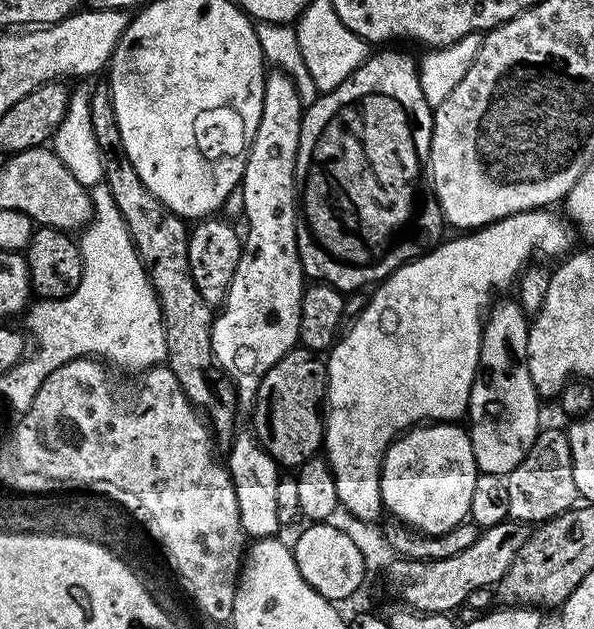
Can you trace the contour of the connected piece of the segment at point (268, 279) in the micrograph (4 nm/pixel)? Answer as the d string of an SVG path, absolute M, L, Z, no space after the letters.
M273 71L265 78L265 90L263 91L263 115L259 119L259 131L255 131L253 141L249 145L249 158L245 161L245 173L241 176L239 191L243 195L243 218L249 224L249 230L244 230L243 244L241 246L241 258L235 267L235 275L229 284L229 290L225 293L225 301L219 306L219 312L214 316L213 326L211 327L211 351L213 358L217 361L217 366L223 370L225 376L233 382L235 391L237 392L237 404L242 410L252 410L253 400L259 391L259 383L263 379L263 375L267 375L267 371L271 371L271 367L275 367L275 363L279 363L283 359L283 355L287 355L290 349L298 344L299 338L299 311L301 310L301 294L303 292L303 274L301 271L301 260L299 259L299 251L297 250L297 191L293 180L293 172L297 166L297 148L299 147L299 131L301 130L301 114L303 106L299 95L295 91L295 83L291 83L291 79L280 71Z

